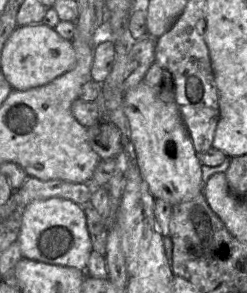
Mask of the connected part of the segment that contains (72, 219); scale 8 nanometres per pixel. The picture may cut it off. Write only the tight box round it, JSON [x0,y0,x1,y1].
[17,198,93,272]

